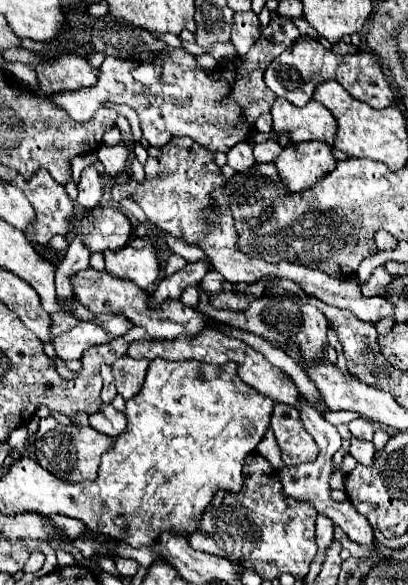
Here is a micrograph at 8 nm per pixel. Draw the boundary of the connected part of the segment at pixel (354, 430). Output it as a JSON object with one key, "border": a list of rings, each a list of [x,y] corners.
{"border":[[[353,419],[349,423],[349,431],[353,437],[357,439],[365,439],[365,441],[371,441],[373,439],[373,431],[375,431],[375,425],[371,421],[365,421],[365,419]]]}

